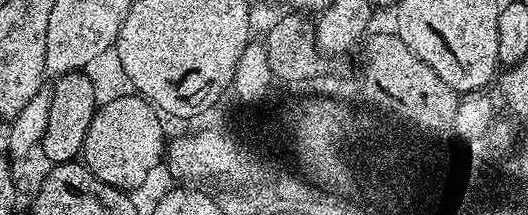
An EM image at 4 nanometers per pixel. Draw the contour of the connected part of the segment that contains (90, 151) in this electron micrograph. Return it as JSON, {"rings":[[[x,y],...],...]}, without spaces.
{"rings":[[[137,94],[129,95],[118,96],[107,104],[105,101],[99,107],[92,118],[92,126],[88,126],[80,153],[81,163],[96,174],[100,182],[123,190],[140,187],[157,170],[158,163],[161,160],[163,163],[168,148],[168,136],[162,133],[163,117],[150,101]]]}

